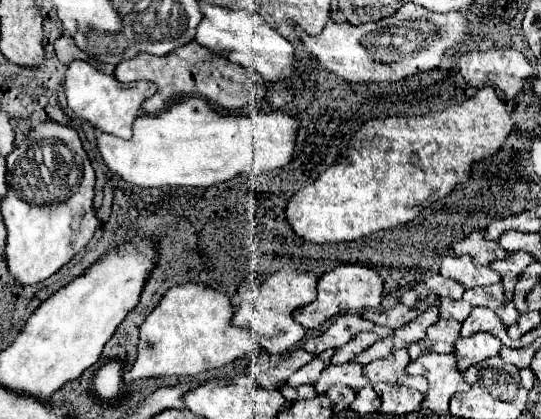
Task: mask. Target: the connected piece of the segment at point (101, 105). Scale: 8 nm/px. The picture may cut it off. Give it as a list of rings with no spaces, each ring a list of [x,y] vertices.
[[[72,61],[66,69],[64,91],[68,99],[68,109],[72,109],[80,119],[88,121],[92,127],[116,135],[120,139],[132,137],[132,121],[138,115],[142,101],[154,95],[156,87],[150,81],[134,81],[134,83],[118,83],[114,77],[100,73],[86,61]]]

